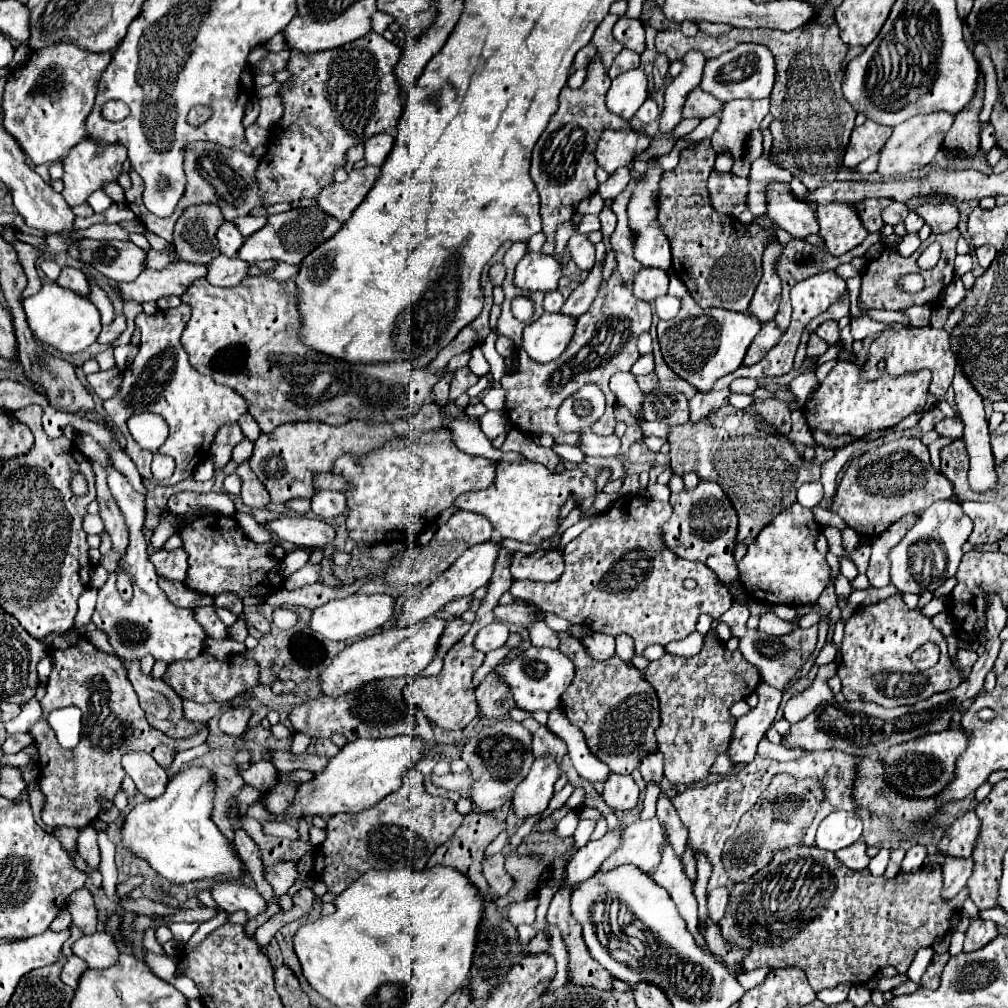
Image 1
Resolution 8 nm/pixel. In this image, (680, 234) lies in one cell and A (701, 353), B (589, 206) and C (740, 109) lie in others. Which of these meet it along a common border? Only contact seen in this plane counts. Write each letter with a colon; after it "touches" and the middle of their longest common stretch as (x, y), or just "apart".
A: touches (699, 305)
B: apart
C: touches (712, 147)

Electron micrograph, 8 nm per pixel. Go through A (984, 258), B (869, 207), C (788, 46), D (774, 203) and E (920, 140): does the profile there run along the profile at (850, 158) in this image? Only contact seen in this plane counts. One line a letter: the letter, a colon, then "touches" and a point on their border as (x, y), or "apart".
A: apart
B: apart
C: touches (847, 146)
D: apart
E: touches (887, 139)

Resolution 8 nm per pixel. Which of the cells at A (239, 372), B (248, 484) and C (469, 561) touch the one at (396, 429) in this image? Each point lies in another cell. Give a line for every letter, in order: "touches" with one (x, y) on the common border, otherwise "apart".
A: touches (332, 423)
B: touches (259, 480)
C: apart

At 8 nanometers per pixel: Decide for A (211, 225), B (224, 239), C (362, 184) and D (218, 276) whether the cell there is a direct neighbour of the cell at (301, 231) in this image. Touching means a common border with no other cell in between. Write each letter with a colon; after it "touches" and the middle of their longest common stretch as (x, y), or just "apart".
A: apart
B: touches (241, 245)
C: touches (329, 214)
D: touches (243, 260)

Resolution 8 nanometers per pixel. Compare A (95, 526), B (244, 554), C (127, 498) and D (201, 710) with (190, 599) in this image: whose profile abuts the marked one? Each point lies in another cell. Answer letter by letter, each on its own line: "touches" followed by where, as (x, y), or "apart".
A: apart
B: touches (196, 591)
C: touches (168, 599)
D: apart

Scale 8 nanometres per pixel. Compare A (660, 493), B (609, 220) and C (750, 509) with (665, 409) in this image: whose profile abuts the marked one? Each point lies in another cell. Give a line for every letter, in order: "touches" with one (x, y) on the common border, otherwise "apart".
A: apart
B: apart
C: touches (679, 424)

